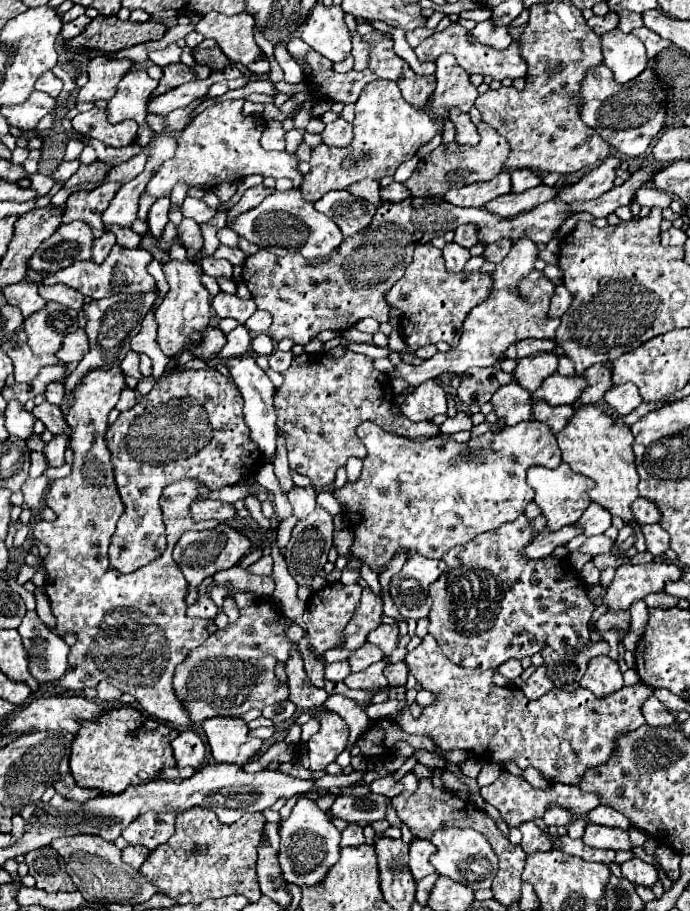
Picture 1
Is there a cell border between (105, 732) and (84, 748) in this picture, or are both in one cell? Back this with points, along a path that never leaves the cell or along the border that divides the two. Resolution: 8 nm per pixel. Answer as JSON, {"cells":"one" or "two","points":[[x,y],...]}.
{"cells":"one","points":[[95,740]]}

